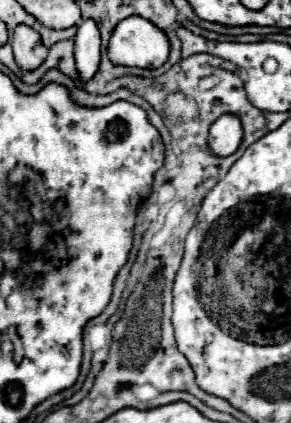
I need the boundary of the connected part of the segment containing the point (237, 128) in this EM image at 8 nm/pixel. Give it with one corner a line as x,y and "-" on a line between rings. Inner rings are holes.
223,114
211,124
209,132
209,148
215,156
233,154
243,138
241,120
235,114

